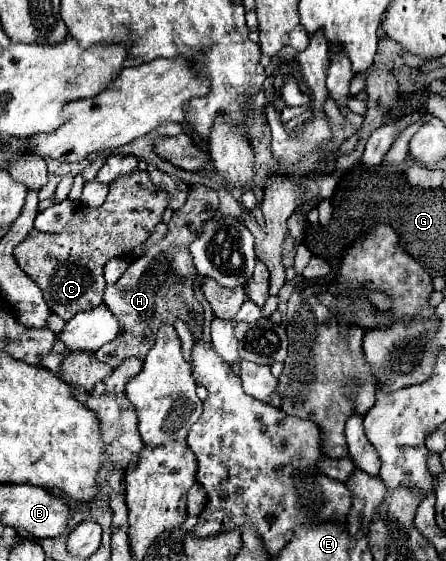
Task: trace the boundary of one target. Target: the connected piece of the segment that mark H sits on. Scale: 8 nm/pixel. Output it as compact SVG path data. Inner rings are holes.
M192 186L186 204L178 212L172 212L166 236L160 242L148 246L146 252L128 266L128 270L122 274L122 278L118 278L116 284L106 286L104 304L118 318L122 332L110 344L102 346L96 352L98 360L104 360L114 368L122 364L122 360L132 356L144 360L162 324L172 324L176 318L190 322L192 316L202 320L202 306L192 292L196 268L192 264L192 256L188 254L188 244L196 238L202 222L212 218L216 210L218 192L206 186Z

